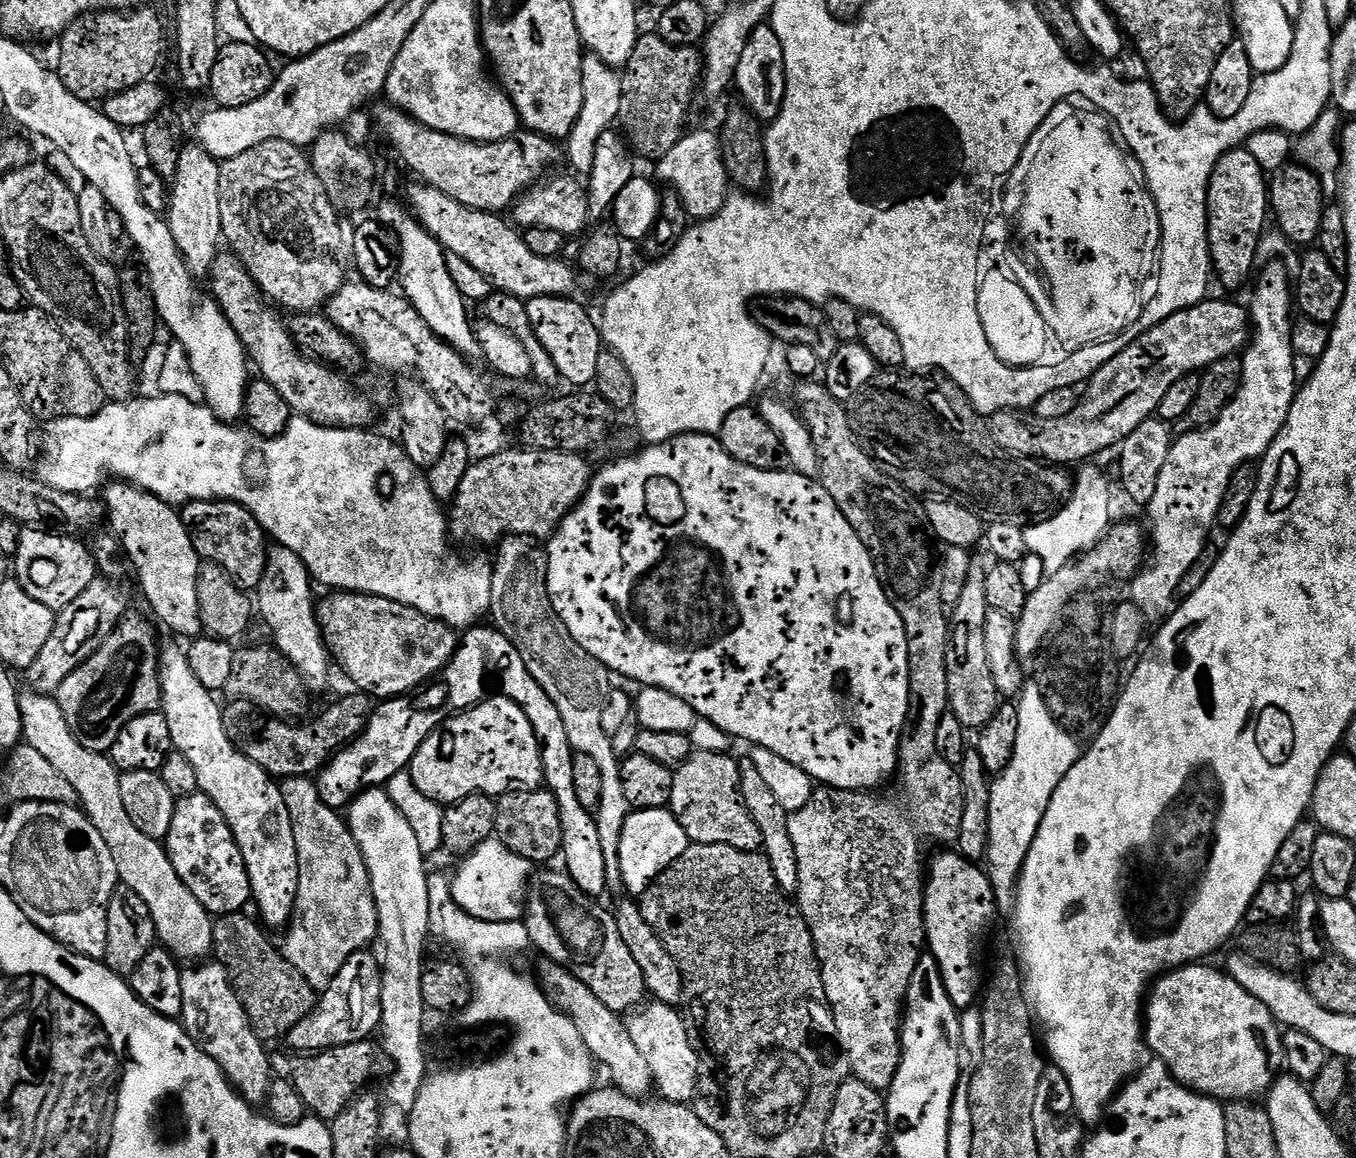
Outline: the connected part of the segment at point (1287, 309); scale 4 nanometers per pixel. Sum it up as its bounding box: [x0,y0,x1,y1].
[1130,262,1298,622]

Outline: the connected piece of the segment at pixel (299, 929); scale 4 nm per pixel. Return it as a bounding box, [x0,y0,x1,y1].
[279,776,380,994]

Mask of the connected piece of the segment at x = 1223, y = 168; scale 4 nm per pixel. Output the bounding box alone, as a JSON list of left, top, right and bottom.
[1208,146,1270,294]

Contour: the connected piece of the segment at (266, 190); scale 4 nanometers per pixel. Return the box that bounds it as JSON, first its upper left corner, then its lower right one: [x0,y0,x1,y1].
[220,140,350,313]

